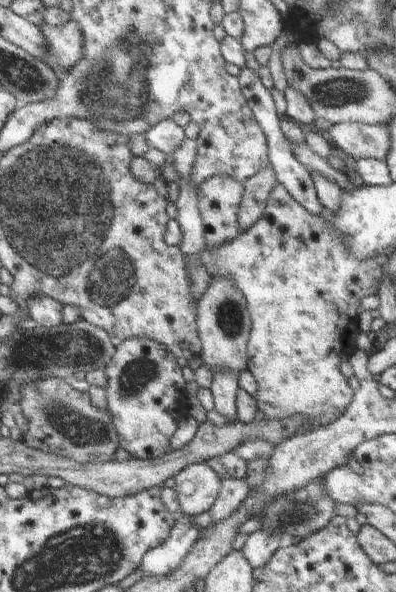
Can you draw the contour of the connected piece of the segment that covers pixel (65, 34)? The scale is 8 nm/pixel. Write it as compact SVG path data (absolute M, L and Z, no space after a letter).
M76 20L64 26L50 26L46 21L40 24L40 30L46 38L46 62L52 70L70 70L84 58L84 32Z

